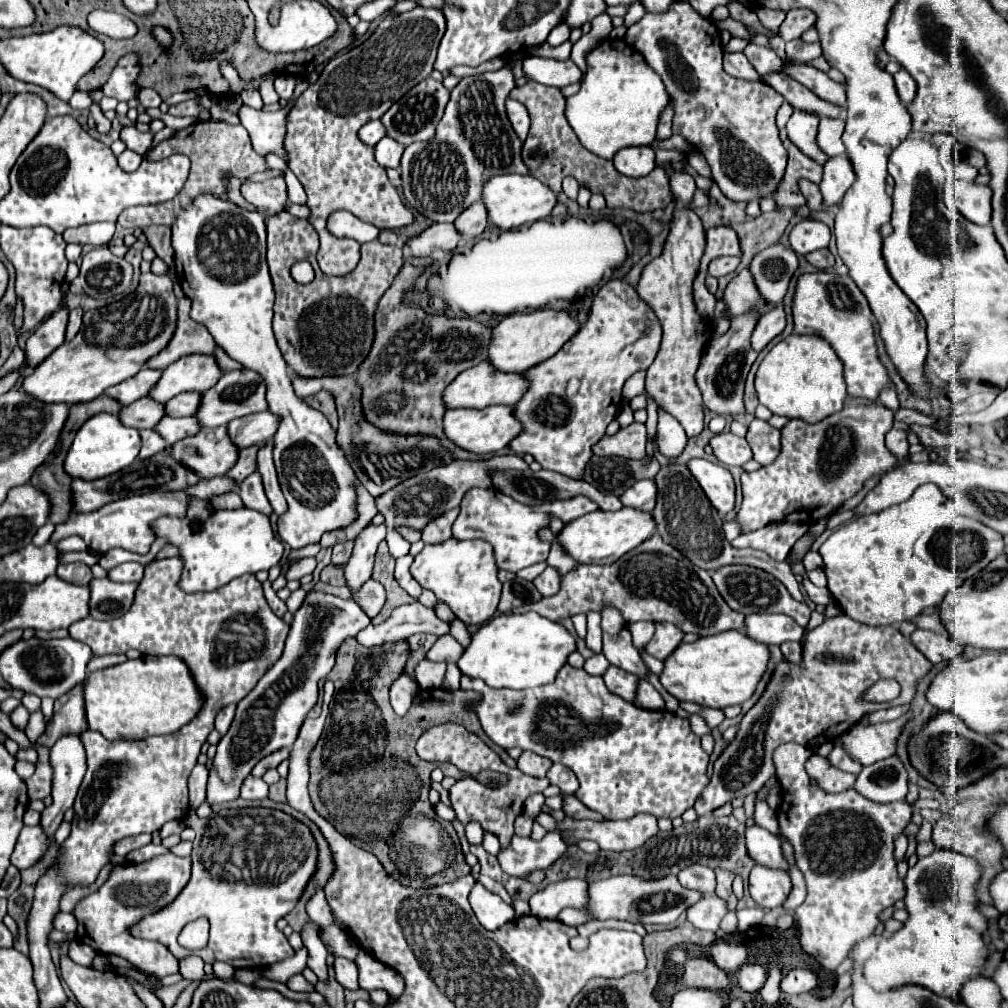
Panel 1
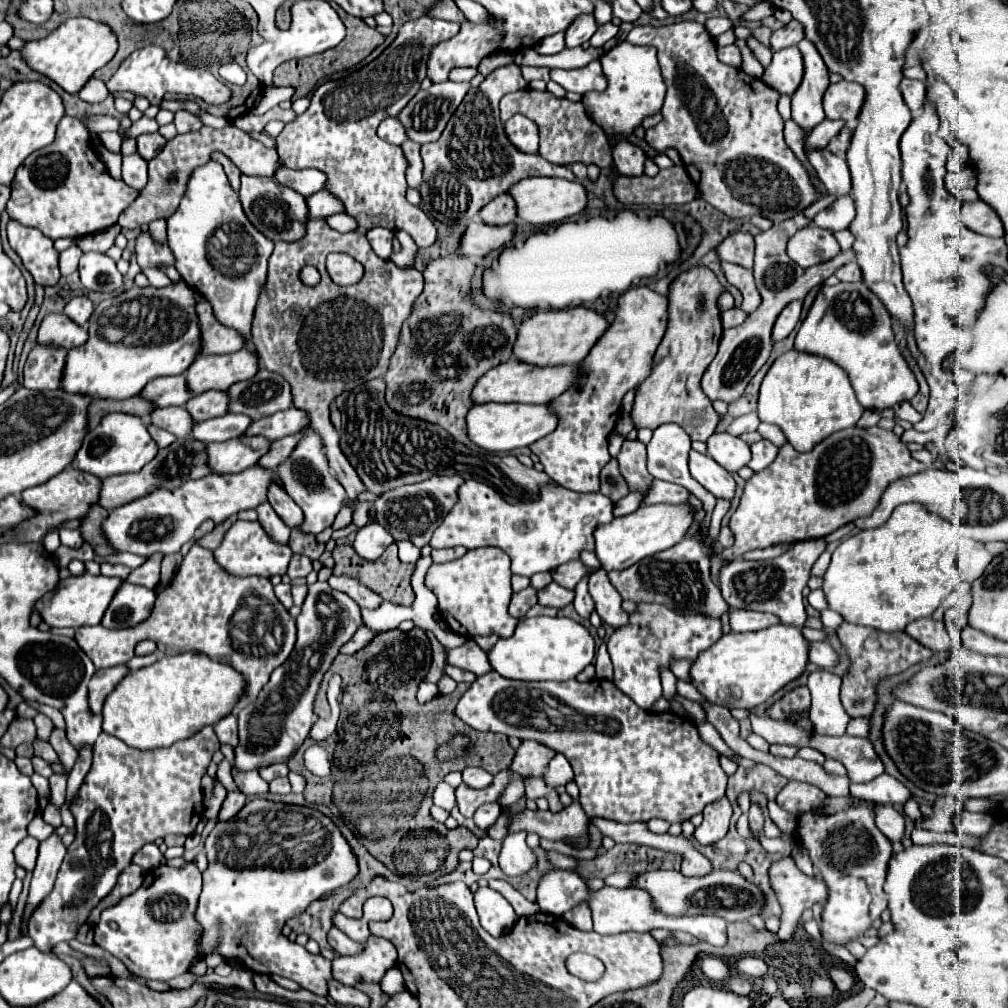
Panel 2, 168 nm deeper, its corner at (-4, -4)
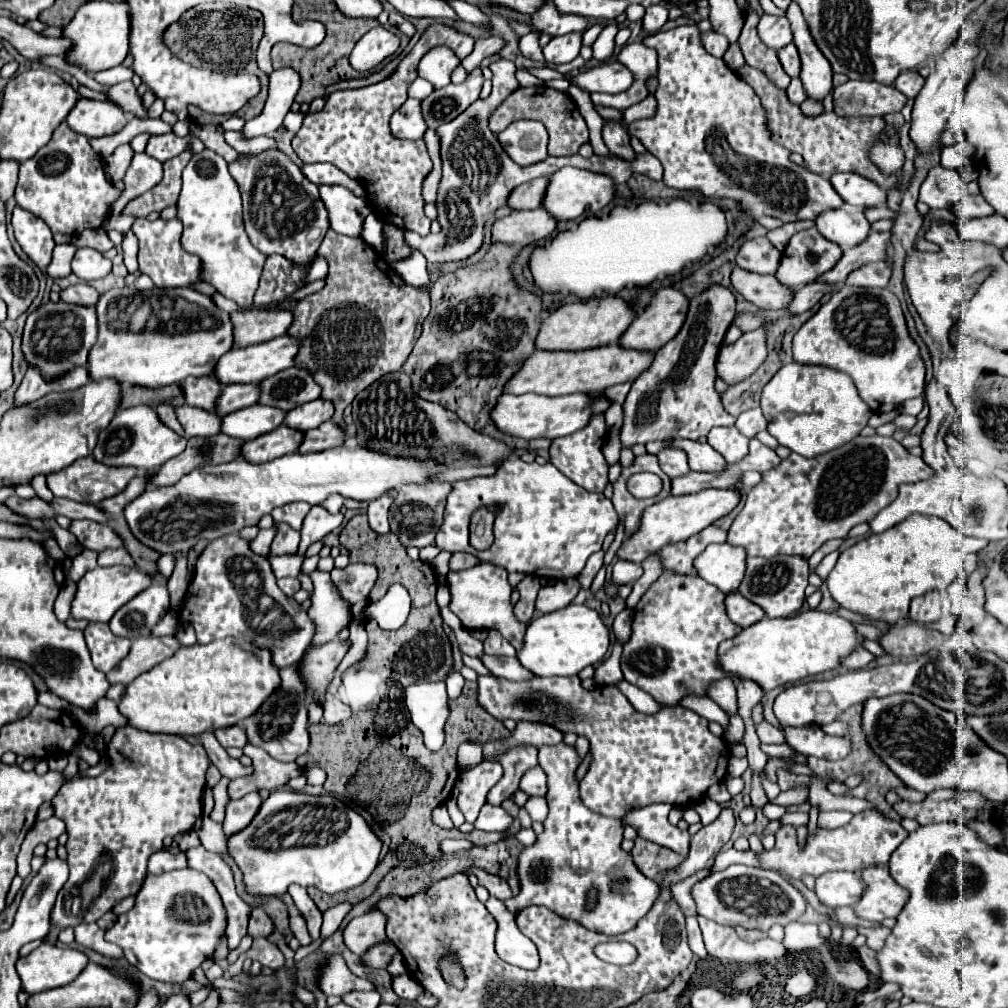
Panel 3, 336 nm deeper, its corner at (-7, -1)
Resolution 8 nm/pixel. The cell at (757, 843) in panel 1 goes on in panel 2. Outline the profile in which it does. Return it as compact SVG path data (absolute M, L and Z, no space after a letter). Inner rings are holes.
M751 803L751 809L749 809L749 823L751 823L751 829L755 833L755 837L759 839L763 835L763 809L757 805L757 803Z

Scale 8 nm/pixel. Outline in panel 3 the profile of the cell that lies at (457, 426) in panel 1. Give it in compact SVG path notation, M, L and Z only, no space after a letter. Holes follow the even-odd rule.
M502 394L498 396L496 406L490 412L490 418L494 426L508 436L514 438L558 438L558 436L568 436L576 432L578 428L584 428L588 424L588 418L592 412L606 412L610 406L608 398L588 398L586 394L570 394L570 396L538 396L538 394Z

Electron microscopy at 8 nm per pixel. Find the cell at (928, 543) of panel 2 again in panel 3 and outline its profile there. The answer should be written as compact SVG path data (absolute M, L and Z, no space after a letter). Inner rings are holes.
M912 514L906 520L902 520L902 524L896 524L894 528L880 532L880 534L870 534L868 538L846 548L840 554L832 572L828 574L826 582L828 582L828 590L830 590L832 598L838 602L838 606L852 610L868 620L874 618L874 620L888 622L888 624L898 624L908 616L908 608L914 598L924 596L934 590L942 592L956 580L958 572L964 566L966 552L968 550L966 550L964 536L958 530L954 530L950 524L946 524L944 520L938 520L934 516Z

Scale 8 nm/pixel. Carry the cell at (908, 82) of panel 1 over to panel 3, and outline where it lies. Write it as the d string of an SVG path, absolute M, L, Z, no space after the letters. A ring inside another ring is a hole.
M906 70L906 72L902 72L898 78L896 78L896 82L894 82L894 88L896 90L900 90L906 98L916 98L918 96L918 92L922 90L922 86L924 86L924 78L916 72L916 70Z

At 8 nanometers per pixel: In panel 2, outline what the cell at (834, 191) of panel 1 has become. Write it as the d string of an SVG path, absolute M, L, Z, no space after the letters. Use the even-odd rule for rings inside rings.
M847 195L843 199L839 197L831 207L819 211L813 221L817 227L837 233L841 229L849 229L853 219L855 219L855 205L853 205L853 199Z

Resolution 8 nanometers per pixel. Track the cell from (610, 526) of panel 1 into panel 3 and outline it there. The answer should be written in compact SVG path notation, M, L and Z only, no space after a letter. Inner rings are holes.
M726 488L726 490L706 490L706 492L698 492L698 494L688 494L688 496L668 496L660 502L648 506L642 512L636 532L630 534L622 542L622 546L616 552L616 558L628 560L628 562L634 562L634 564L642 564L644 558L658 552L660 548L664 548L668 544L682 542L682 540L698 534L706 526L714 524L718 518L726 516L738 504L738 500L740 500L740 494L736 490L730 490L730 488Z

